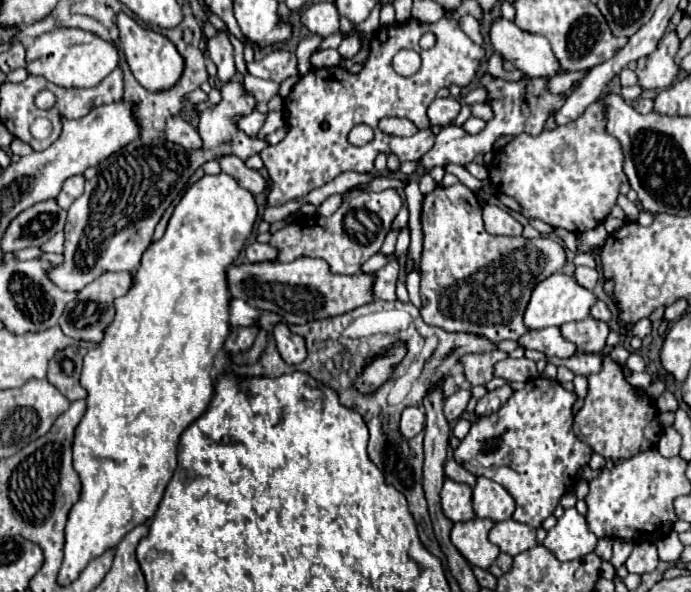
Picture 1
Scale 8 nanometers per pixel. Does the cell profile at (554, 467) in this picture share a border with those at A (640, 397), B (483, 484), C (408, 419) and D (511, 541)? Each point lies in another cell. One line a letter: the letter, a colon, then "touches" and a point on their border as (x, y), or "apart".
A: touches (578, 436)
B: touches (504, 487)
C: apart
D: touches (523, 522)

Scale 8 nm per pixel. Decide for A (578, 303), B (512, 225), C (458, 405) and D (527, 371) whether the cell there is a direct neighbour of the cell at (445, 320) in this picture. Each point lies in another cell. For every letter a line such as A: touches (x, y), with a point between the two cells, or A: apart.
A: touches (531, 296)
B: touches (494, 234)
C: apart
D: apart

